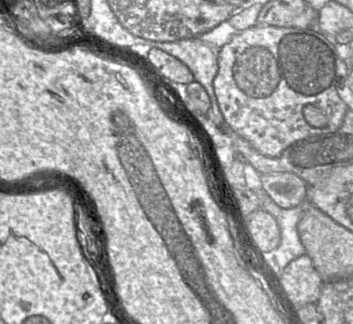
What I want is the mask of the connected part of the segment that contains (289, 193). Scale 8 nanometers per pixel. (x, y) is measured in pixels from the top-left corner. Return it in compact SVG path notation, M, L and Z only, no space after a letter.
M291 172L261 174L263 191L281 208L302 204L308 198L307 183Z

